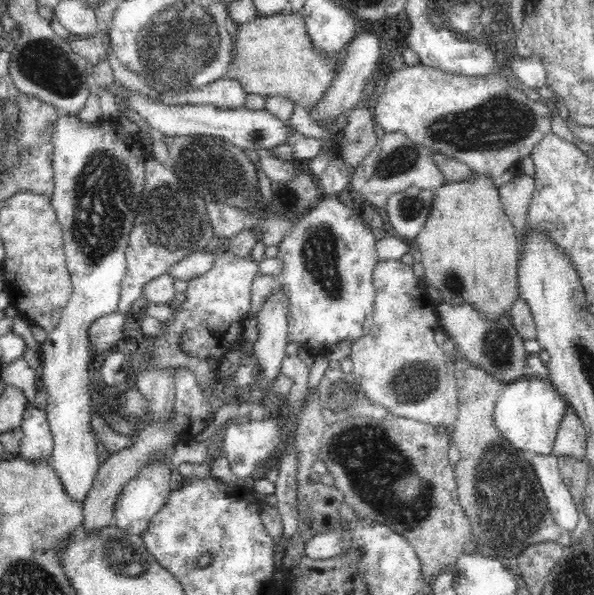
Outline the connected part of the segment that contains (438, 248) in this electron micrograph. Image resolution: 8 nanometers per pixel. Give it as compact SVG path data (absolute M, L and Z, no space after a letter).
M474 172L471 180L446 182L444 186L434 190L433 194L433 210L422 231L410 241L420 250L428 284L436 288L437 297L448 304L471 304L487 322L500 319L508 313L519 296L520 250L514 225L508 221L506 211L500 203L499 188L487 176Z

